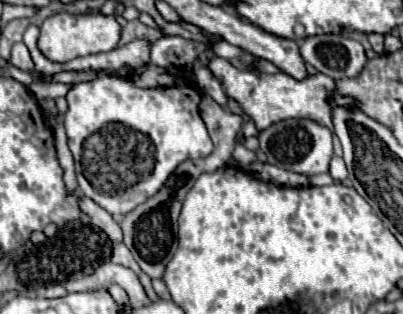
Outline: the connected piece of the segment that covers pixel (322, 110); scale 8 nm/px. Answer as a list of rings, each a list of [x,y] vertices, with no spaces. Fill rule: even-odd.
[[[221,57],[209,59],[207,69],[221,81],[227,97],[231,97],[239,103],[243,113],[255,123],[257,131],[265,131],[273,123],[283,121],[283,119],[291,119],[291,117],[305,117],[305,119],[313,119],[317,123],[331,127],[331,103],[327,101],[327,95],[333,95],[335,105],[351,105],[353,107],[353,101],[349,101],[349,97],[341,97],[335,93],[333,79],[325,77],[323,73],[309,75],[305,81],[297,81],[285,73],[267,75],[267,73],[259,73],[259,71],[237,69],[233,63],[229,63],[227,59],[221,59]]]

